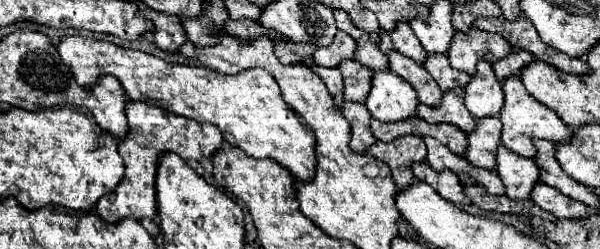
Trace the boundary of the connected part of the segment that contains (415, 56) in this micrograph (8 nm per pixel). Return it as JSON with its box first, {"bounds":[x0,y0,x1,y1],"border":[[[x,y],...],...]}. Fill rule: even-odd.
{"bounds":[380,23,426,65],"border":[[[400,23],[400,27],[396,27],[396,31],[392,31],[392,35],[384,35],[380,31],[380,49],[382,53],[390,53],[390,51],[398,51],[406,57],[410,57],[412,61],[416,61],[418,65],[426,63],[426,51],[420,47],[420,41],[416,39],[416,35],[412,33],[408,23]]]}

